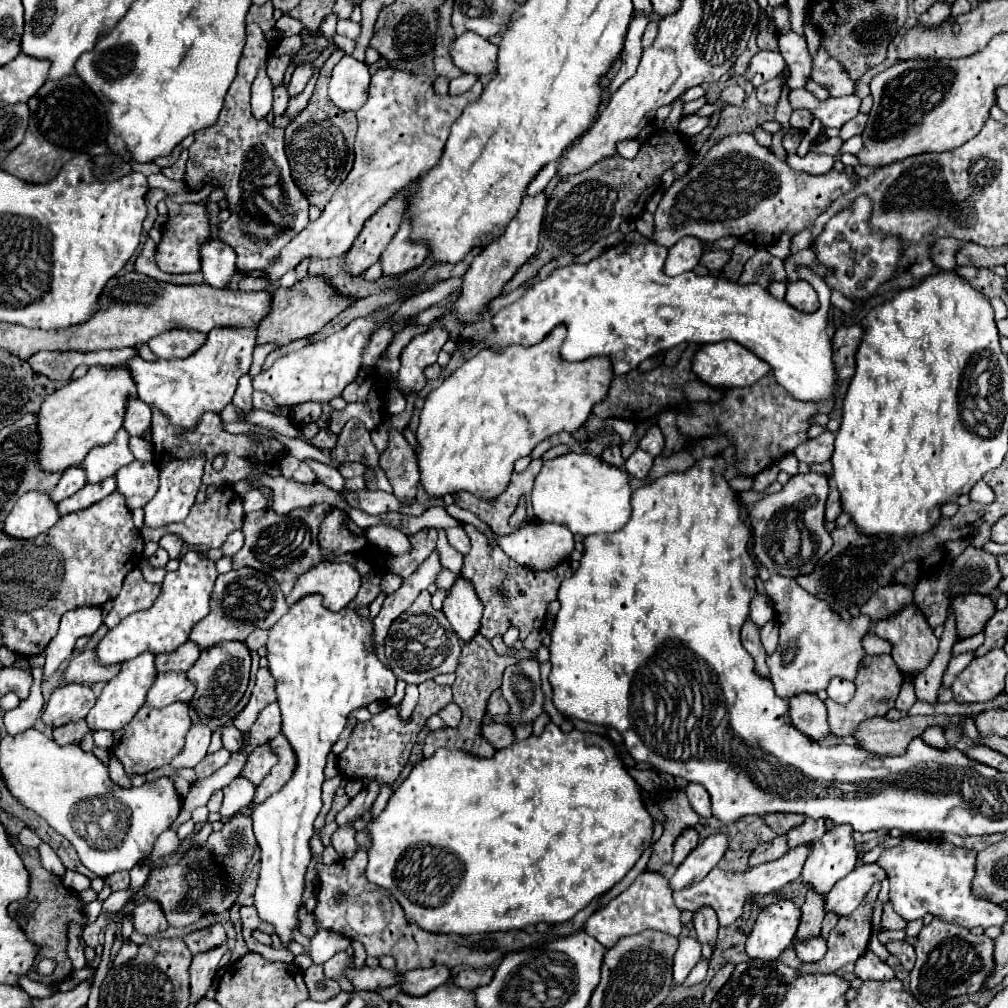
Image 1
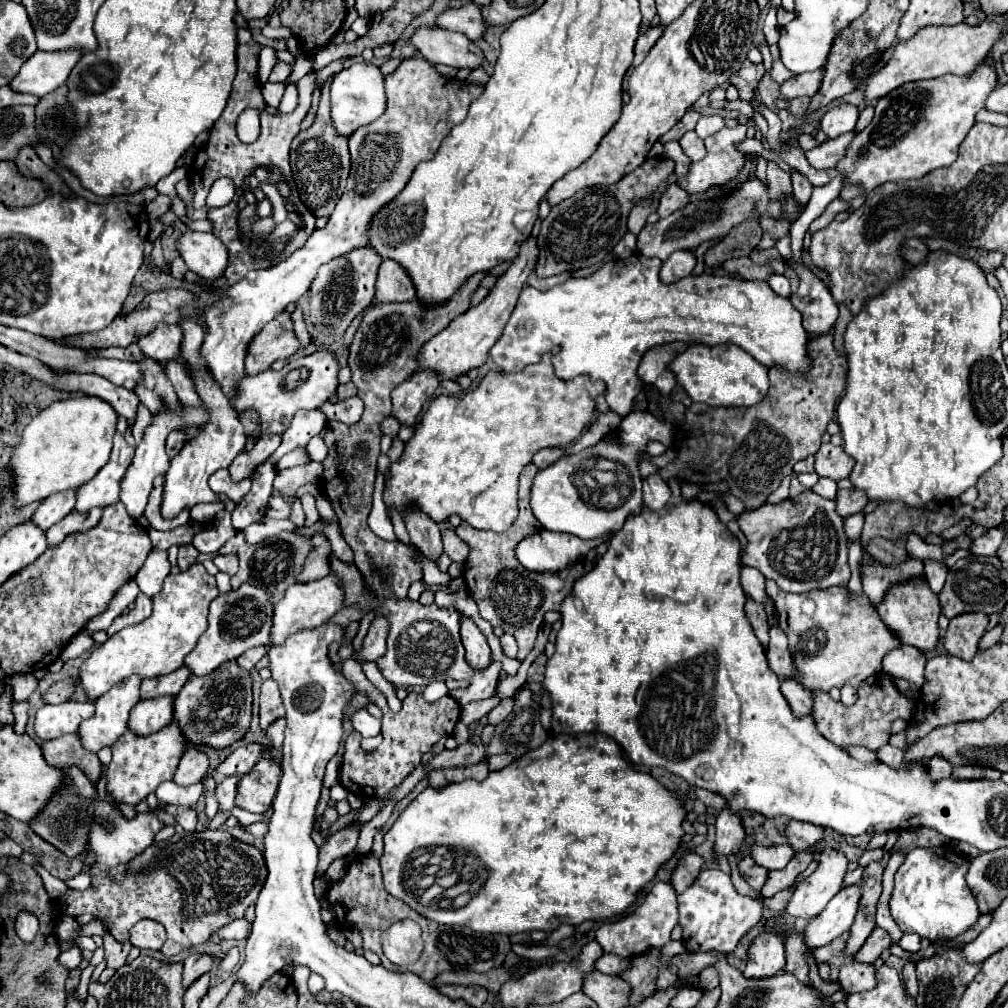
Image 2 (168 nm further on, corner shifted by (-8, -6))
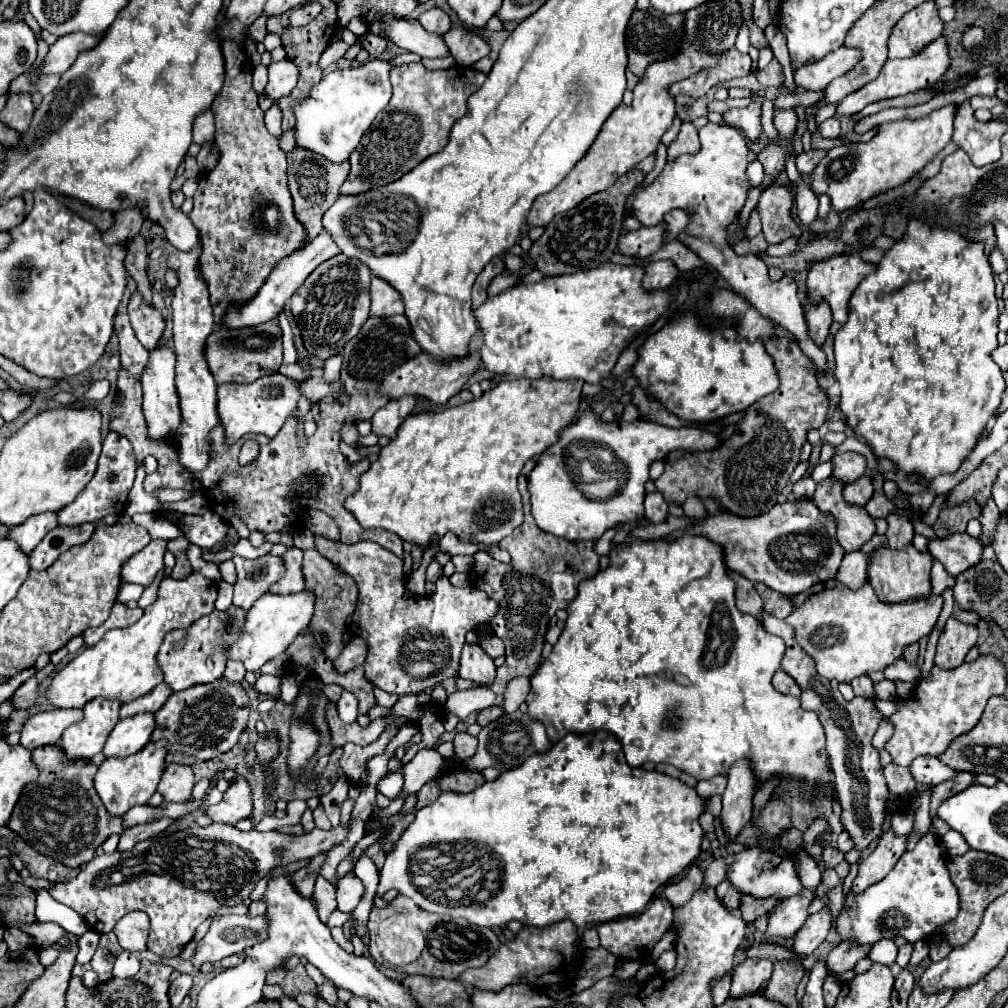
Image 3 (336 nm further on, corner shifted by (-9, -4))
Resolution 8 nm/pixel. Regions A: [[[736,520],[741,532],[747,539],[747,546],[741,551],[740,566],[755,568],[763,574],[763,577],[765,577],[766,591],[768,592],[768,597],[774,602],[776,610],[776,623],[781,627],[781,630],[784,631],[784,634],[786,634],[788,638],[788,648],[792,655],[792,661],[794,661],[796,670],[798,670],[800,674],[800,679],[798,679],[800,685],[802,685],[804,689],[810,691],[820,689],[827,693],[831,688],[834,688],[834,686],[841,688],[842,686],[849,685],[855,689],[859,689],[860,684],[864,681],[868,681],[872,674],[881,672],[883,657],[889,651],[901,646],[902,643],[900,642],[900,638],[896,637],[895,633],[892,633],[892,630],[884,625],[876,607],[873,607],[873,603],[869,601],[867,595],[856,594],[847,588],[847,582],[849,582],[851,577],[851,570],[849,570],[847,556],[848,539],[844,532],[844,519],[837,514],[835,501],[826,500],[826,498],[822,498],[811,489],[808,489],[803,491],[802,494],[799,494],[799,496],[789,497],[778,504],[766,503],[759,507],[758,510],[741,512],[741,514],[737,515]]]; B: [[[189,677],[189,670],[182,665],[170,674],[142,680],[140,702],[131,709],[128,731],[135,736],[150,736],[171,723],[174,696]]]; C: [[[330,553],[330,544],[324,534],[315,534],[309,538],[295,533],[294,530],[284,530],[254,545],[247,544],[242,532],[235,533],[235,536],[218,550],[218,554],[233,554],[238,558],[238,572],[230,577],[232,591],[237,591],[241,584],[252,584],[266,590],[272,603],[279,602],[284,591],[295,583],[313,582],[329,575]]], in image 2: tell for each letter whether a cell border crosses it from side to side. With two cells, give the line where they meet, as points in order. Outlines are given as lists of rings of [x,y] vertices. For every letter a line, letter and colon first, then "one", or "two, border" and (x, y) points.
A: two, border (766, 580), (771, 579), (781, 589), (797, 593), (824, 589), (834, 585), (846, 587)
B: two, border (173, 697), (167, 695), (140, 700)
C: two, border (310, 538), (310, 549), (297, 574), (296, 582)

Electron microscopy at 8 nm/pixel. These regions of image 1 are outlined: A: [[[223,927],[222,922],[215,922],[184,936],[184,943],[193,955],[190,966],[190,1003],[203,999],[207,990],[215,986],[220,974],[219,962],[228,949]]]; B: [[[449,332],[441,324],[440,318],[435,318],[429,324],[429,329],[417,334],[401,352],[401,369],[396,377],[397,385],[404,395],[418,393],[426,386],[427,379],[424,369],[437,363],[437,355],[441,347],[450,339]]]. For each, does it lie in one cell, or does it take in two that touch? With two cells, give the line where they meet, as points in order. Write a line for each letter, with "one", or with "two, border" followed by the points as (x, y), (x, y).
A: two, border (225, 943), (223, 942), (209, 950), (203, 950), (193, 955)
B: one

